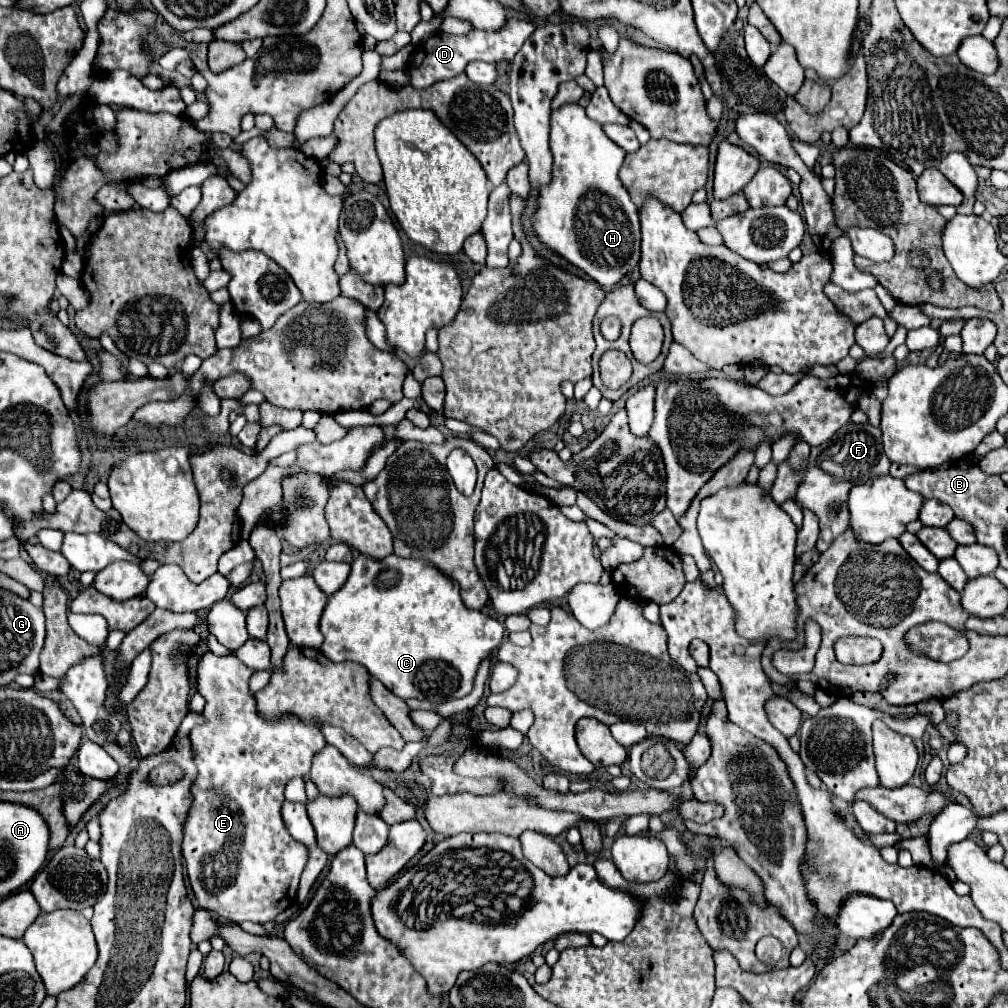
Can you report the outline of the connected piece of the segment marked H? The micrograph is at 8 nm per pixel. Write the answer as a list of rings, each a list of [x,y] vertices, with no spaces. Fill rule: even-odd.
[[[581,104],[553,110],[551,152],[553,182],[547,190],[539,192],[539,210],[533,222],[535,234],[545,246],[557,250],[573,266],[601,284],[601,288],[609,290],[639,262],[639,212],[617,176],[625,152],[609,140],[599,122],[587,118]],[[595,188],[599,212],[589,212],[583,202],[593,196]]]

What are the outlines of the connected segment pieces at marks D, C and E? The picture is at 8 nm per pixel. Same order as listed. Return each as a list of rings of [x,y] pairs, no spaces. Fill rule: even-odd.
[[[507,18],[507,26],[503,30],[479,30],[471,28],[467,34],[445,34],[437,32],[433,34],[423,46],[419,46],[419,52],[413,54],[409,72],[411,72],[411,86],[415,88],[427,88],[437,80],[453,78],[465,70],[465,66],[473,60],[483,62],[497,62],[497,60],[512,61],[517,52],[521,50],[523,42],[537,30],[535,22],[527,22],[527,18]]]
[[[359,554],[351,564],[351,578],[341,590],[329,596],[323,610],[321,634],[325,642],[319,650],[331,662],[359,662],[399,698],[419,698],[441,704],[445,700],[463,698],[473,690],[479,664],[501,644],[503,632],[505,628],[499,620],[463,606],[459,584],[433,564],[395,554],[383,560]]]
[[[211,652],[205,654],[205,656],[201,658],[199,670],[197,670],[197,684],[199,684],[197,688],[199,688],[199,692],[201,692],[201,694],[205,696],[205,700],[207,700],[205,710],[203,710],[203,714],[205,714],[205,718],[207,718],[207,724],[195,726],[195,728],[189,732],[189,738],[191,738],[191,742],[193,742],[193,750],[197,752],[195,764],[197,764],[197,768],[199,768],[199,774],[197,774],[197,780],[195,780],[195,784],[193,784],[193,788],[191,788],[195,800],[193,800],[193,806],[191,806],[189,816],[187,816],[187,820],[185,820],[185,830],[183,830],[183,834],[185,834],[185,836],[183,836],[183,858],[185,858],[185,866],[187,866],[187,876],[189,876],[189,884],[191,884],[193,892],[195,892],[195,896],[197,896],[201,908],[219,914],[223,920],[229,918],[229,920],[233,920],[235,924],[241,924],[241,922],[245,922],[245,920],[257,922],[257,924],[273,922],[275,916],[281,914],[285,908],[289,908],[291,902],[295,900],[299,876],[301,876],[301,872],[303,872],[303,868],[305,868],[305,864],[307,864],[307,860],[309,860],[309,850],[307,850],[307,846],[303,846],[301,842],[297,842],[295,838],[291,838],[289,832],[287,832],[287,828],[285,828],[285,824],[283,824],[283,818],[281,818],[281,806],[283,806],[283,802],[285,802],[283,790],[285,790],[285,784],[287,784],[291,778],[309,774],[313,756],[317,754],[317,750],[323,750],[323,746],[327,744],[325,738],[323,738],[323,734],[321,734],[319,730],[315,730],[315,728],[311,728],[311,726],[297,724],[297,722],[289,724],[289,716],[283,718],[283,720],[279,720],[277,724],[265,722],[265,720],[257,714],[257,710],[255,710],[255,698],[253,698],[253,696],[249,694],[249,690],[247,690],[247,682],[249,682],[249,676],[251,676],[251,674],[253,674],[253,670],[247,668],[247,666],[245,666],[239,658],[235,658],[233,654],[231,654],[231,656],[223,656],[223,658],[219,658],[219,656],[211,654]]]

